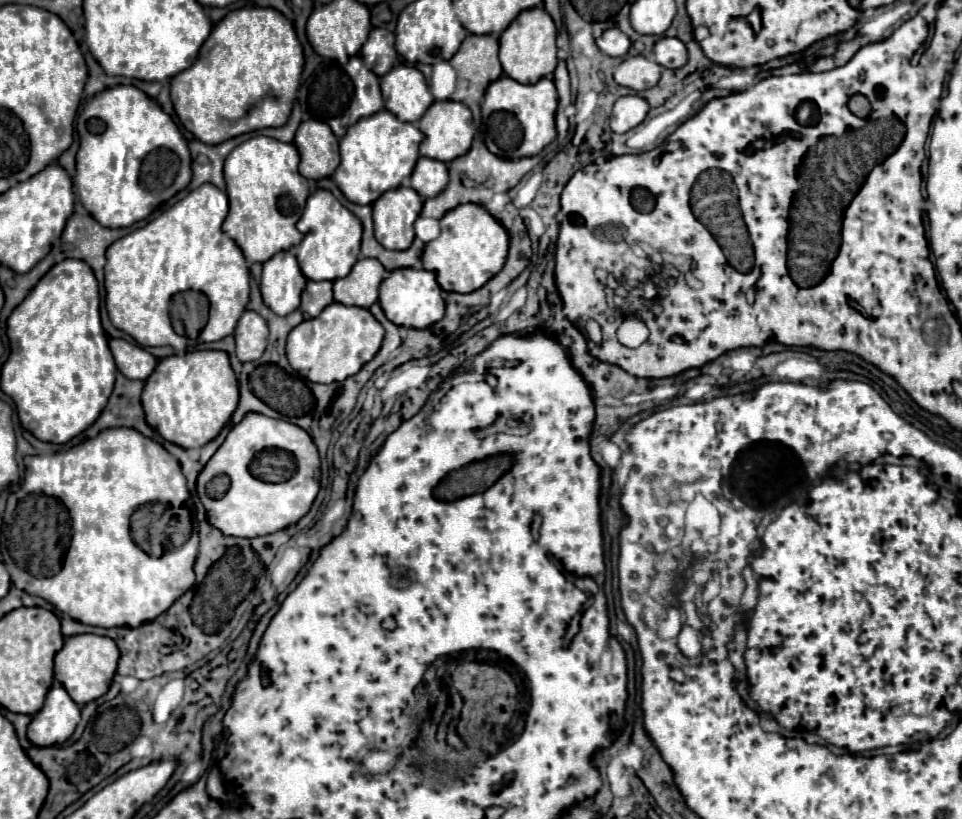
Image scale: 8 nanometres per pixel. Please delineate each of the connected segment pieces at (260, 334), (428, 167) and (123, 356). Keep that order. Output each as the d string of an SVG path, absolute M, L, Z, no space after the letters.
M246 310L236 324L236 356L240 362L258 360L266 350L268 340L268 324L266 320L254 312Z
M420 156L416 162L416 168L410 176L410 186L422 194L422 198L432 198L444 186L448 184L448 168L440 160L432 160L426 156Z
M110 338L108 344L114 354L118 370L130 380L146 380L152 374L154 366L158 364L158 360L148 350L136 344L130 344L126 340L116 340L116 338Z

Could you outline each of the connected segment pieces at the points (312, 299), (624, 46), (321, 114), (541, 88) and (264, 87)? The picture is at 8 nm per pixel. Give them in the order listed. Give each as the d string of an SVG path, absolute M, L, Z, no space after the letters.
M308 280L304 292L302 292L302 312L306 318L316 318L328 304L332 304L332 284L330 282L312 282Z
M610 28L606 30L598 40L596 40L598 48L608 54L608 56L616 56L616 58L622 58L628 54L628 48L630 48L630 38L626 34L622 34L618 28Z
M360 52L356 56L352 56L346 64L328 60L322 66L318 66L314 70L314 74L300 88L298 100L300 100L302 108L314 120L326 122L338 138L342 138L346 134L346 128L352 126L354 122L358 122L360 118L376 114L378 110L384 108L378 76L364 66Z
M500 76L490 82L482 104L482 132L490 152L500 158L524 158L538 154L556 138L556 88L550 78L540 78L536 84L520 84L510 76Z
M238 8L228 12L202 44L198 60L170 82L170 98L182 126L204 144L220 144L240 134L284 126L300 86L304 52L292 22L276 8Z

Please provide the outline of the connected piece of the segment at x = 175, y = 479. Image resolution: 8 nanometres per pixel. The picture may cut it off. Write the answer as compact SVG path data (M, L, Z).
M108 428L66 452L56 452L52 456L26 456L24 466L30 466L30 470L24 470L24 482L16 492L8 496L8 502L18 502L28 494L46 494L62 500L72 518L70 548L65 554L62 570L56 576L36 577L18 568L10 570L14 584L20 586L24 592L48 600L62 614L68 614L70 618L90 626L136 628L166 612L176 598L180 598L186 590L190 590L190 586L194 586L192 566L198 554L197 531L192 532L190 540L184 546L172 550L172 554L165 551L160 558L146 556L146 552L142 552L130 538L130 514L140 504L162 502L175 508L185 506L185 502L187 508L193 504L186 478L180 470L180 462L172 454L168 454L162 444L146 438L134 428Z

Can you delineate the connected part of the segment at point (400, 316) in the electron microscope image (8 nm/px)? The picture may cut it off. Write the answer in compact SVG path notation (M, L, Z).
M398 268L390 272L390 276L380 286L380 306L394 322L396 326L406 328L428 328L436 324L444 316L444 300L442 300L442 288L438 286L434 274L428 270L416 270L416 268Z

